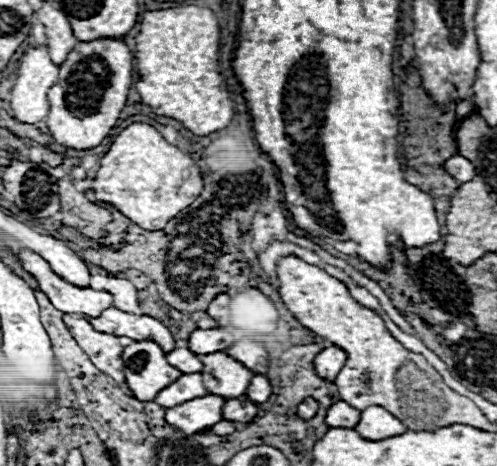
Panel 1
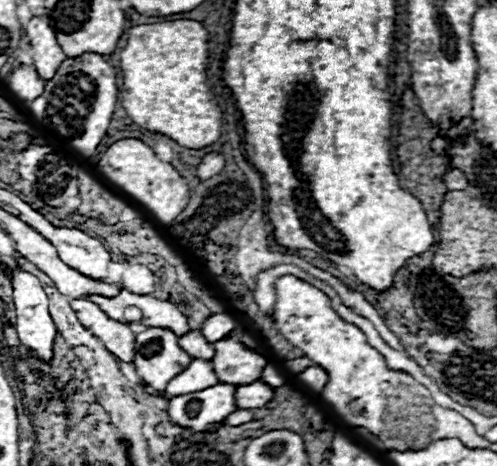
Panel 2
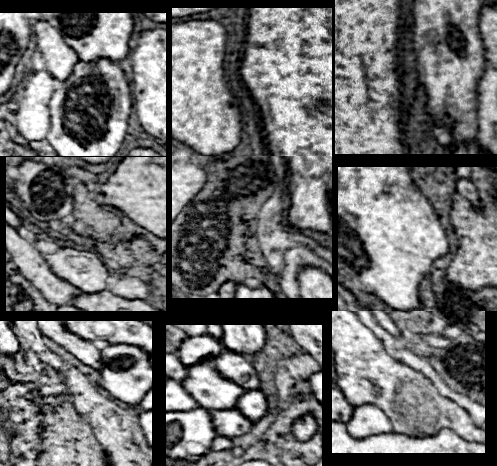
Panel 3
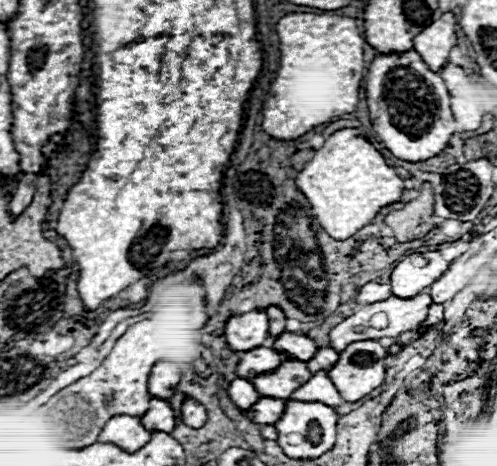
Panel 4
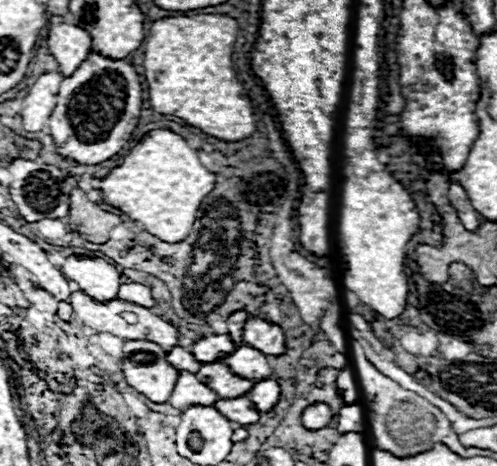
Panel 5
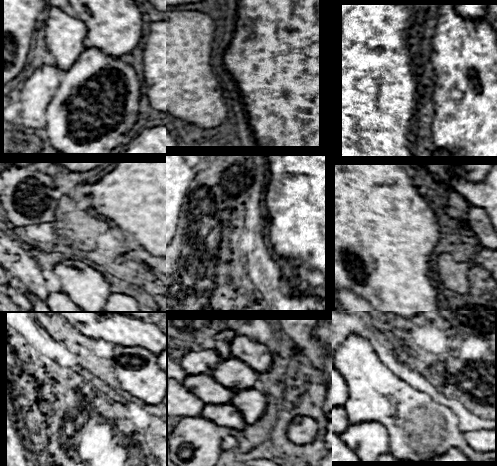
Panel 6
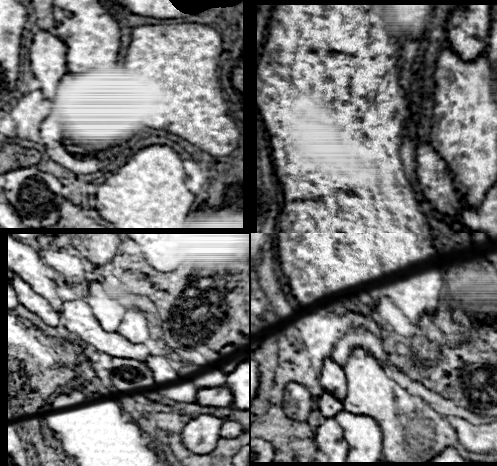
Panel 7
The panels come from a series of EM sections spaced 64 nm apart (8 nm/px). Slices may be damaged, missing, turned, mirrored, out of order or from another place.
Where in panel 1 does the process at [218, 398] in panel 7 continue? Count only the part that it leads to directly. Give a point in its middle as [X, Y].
[241, 410]

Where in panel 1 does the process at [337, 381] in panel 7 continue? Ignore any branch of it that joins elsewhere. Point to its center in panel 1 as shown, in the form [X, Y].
[329, 364]

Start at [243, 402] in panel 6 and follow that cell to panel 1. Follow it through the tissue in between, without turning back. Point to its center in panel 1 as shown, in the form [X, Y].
[259, 390]

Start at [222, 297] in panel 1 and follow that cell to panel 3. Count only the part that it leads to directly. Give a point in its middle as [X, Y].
[227, 292]

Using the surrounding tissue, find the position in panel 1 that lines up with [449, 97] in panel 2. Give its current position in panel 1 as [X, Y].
[456, 90]

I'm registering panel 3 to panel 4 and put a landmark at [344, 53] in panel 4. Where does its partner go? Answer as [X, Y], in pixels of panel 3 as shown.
[151, 69]

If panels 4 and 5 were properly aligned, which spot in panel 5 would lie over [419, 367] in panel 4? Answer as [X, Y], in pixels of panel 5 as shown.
[87, 367]

